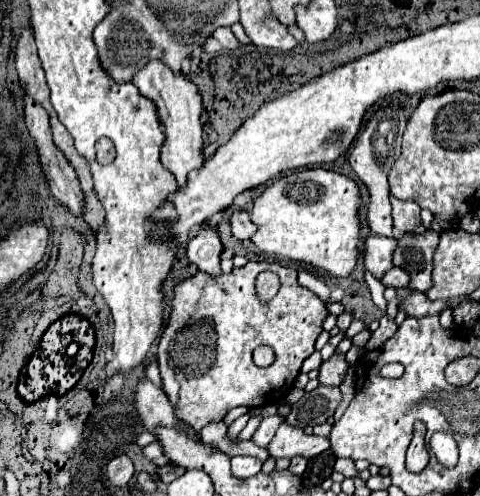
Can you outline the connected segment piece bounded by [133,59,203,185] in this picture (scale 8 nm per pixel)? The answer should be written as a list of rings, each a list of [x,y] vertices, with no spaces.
[[[159,59],[151,61],[145,69],[141,69],[133,83],[137,85],[139,93],[143,93],[143,97],[151,99],[157,107],[157,115],[165,133],[165,141],[161,147],[161,163],[175,175],[177,183],[183,185],[187,179],[187,173],[201,167],[203,165],[203,141],[201,141],[201,121],[199,115],[203,111],[201,107],[201,95],[195,87],[195,83],[191,83],[187,77],[183,75],[175,75],[167,65],[163,65]]]

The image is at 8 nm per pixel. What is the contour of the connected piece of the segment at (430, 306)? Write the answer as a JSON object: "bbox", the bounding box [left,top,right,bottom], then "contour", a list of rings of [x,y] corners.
{"bbox":[401,291,447,315],"contour":[[[413,291],[401,305],[407,315],[431,315],[431,313],[441,313],[447,307],[447,301],[429,301],[423,293]]]}

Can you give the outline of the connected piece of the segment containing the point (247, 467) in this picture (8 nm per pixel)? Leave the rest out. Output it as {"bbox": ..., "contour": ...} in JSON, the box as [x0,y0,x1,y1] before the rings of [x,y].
{"bbox":[231,457,263,479],"contour":[[[231,457],[231,471],[239,479],[253,477],[261,471],[261,465],[263,461],[259,461],[257,457]]]}

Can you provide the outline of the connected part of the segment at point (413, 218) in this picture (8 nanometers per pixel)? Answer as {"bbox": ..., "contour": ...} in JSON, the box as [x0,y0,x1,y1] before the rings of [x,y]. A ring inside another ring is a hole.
{"bbox":[391,195,421,233],"contour":[[[391,195],[391,207],[393,227],[403,233],[415,233],[415,225],[421,223],[419,205],[415,205],[415,201],[399,201],[397,197]]]}

